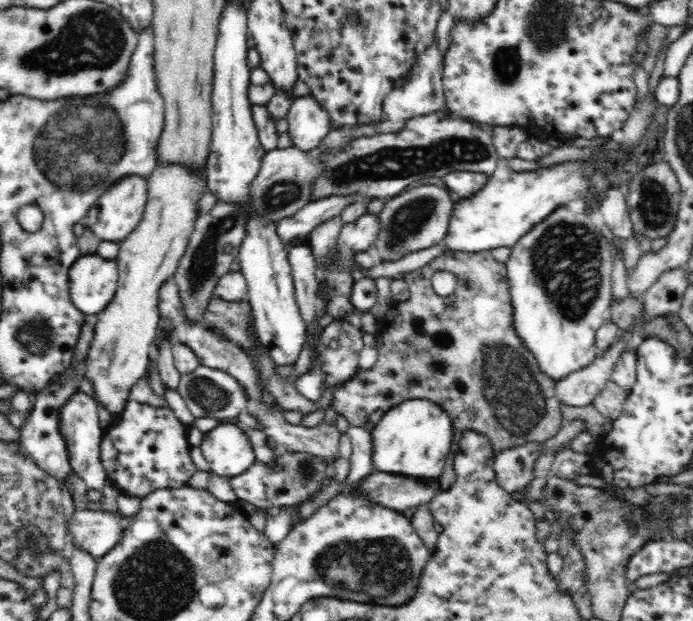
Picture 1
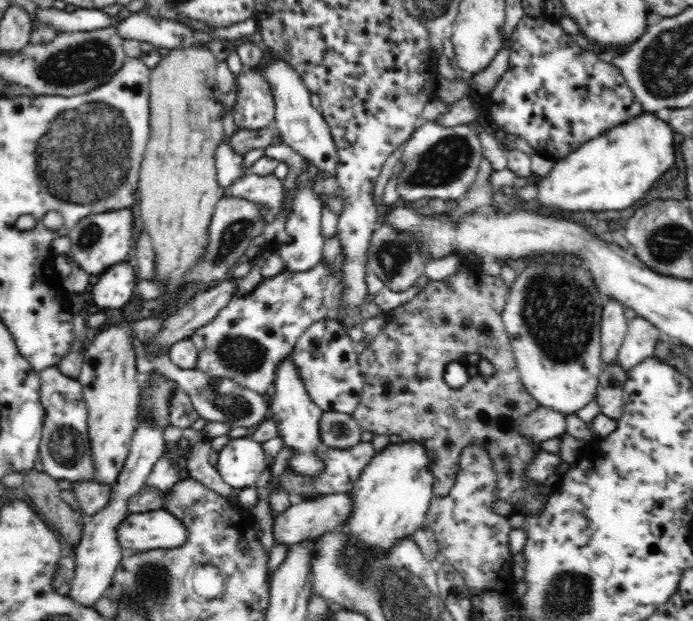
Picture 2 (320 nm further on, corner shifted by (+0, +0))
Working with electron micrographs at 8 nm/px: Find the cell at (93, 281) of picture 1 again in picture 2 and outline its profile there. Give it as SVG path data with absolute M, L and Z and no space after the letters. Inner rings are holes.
M128 262L111 266L99 275L90 296L92 310L123 308L134 299L134 270Z

